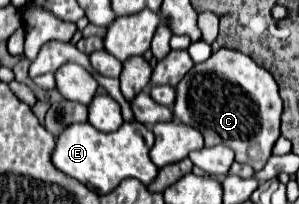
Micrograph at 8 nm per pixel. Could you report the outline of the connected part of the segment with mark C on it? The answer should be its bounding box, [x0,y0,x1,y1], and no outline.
[175,48,283,172]

